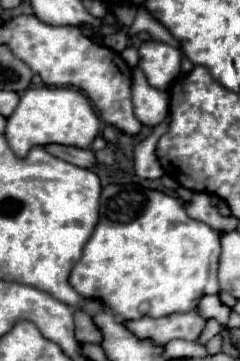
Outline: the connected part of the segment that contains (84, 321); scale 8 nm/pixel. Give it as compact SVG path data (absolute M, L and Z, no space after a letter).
M75 310L73 312L73 320L75 320L75 338L79 342L91 342L91 344L101 344L101 334L95 328L95 324L91 322L89 314L83 310Z

